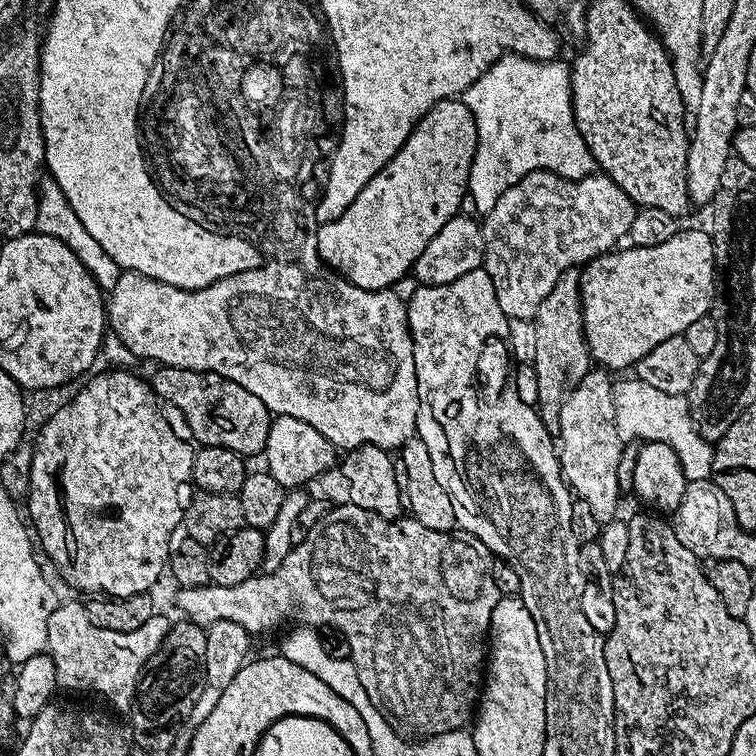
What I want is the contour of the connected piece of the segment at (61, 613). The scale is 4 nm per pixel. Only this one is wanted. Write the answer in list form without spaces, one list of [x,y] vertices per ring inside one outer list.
[[[81,601],[57,603],[54,614],[50,614],[46,649],[54,662],[57,685],[61,689],[69,688],[72,692],[93,692],[94,695],[116,704],[118,711],[127,713],[136,698],[140,674],[148,659],[162,646],[169,627],[170,620],[160,614],[153,614],[150,622],[142,622],[138,630],[102,630],[90,622]]]

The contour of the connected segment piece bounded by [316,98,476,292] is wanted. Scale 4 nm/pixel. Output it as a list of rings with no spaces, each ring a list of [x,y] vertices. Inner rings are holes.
[[[453,98],[451,100],[439,100],[431,110],[426,113],[414,126],[414,130],[406,138],[404,145],[398,150],[398,154],[394,154],[394,158],[390,162],[386,162],[386,166],[382,166],[382,170],[378,170],[378,174],[374,174],[374,178],[370,178],[370,182],[366,182],[364,189],[358,194],[358,198],[354,198],[354,202],[350,202],[350,206],[346,210],[346,214],[342,214],[342,218],[334,218],[334,222],[326,222],[319,225],[316,229],[316,249],[320,255],[320,259],[332,269],[333,272],[339,272],[354,286],[362,286],[366,290],[391,289],[405,275],[411,273],[414,262],[418,258],[418,254],[422,254],[422,250],[426,250],[426,242],[430,242],[430,238],[434,238],[434,234],[438,234],[438,230],[442,230],[442,226],[446,226],[446,222],[452,216],[457,215],[461,211],[460,203],[465,203],[468,196],[468,179],[470,178],[470,166],[474,162],[474,154],[476,153],[476,123],[474,122],[474,114],[470,114],[470,110],[464,105],[463,99]]]

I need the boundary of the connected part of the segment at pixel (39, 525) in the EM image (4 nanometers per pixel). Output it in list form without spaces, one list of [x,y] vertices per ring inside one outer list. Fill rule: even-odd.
[[[132,370],[108,371],[112,372],[98,373],[99,371],[97,371],[91,377],[93,380],[88,385],[85,383],[77,396],[68,402],[66,406],[58,410],[40,428],[38,435],[35,437],[34,447],[32,449],[32,477],[30,478],[26,505],[28,504],[29,513],[27,512],[27,515],[30,517],[30,524],[34,529],[35,539],[38,541],[42,552],[42,547],[44,547],[45,554],[52,559],[52,564],[60,571],[61,578],[72,588],[81,588],[84,592],[92,592],[88,594],[107,594],[109,597],[115,598],[117,596],[133,596],[139,592],[147,593],[149,590],[152,590],[148,588],[155,586],[156,579],[162,574],[165,575],[168,562],[168,547],[170,546],[170,534],[174,534],[174,530],[181,527],[182,524],[180,484],[185,483],[187,485],[192,479],[194,448],[187,439],[184,441],[168,425],[167,418],[160,413],[161,405],[158,403],[158,397],[153,392],[151,383],[147,379],[139,380],[135,376],[137,373]]]

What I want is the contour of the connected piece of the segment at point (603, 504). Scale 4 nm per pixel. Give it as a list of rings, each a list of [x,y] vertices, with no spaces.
[[[589,370],[580,379],[560,411],[560,431],[558,433],[558,455],[560,471],[573,493],[590,506],[591,513],[603,526],[617,515],[622,493],[618,486],[618,460],[622,441],[616,425],[616,395],[612,393],[613,381],[604,370]]]

